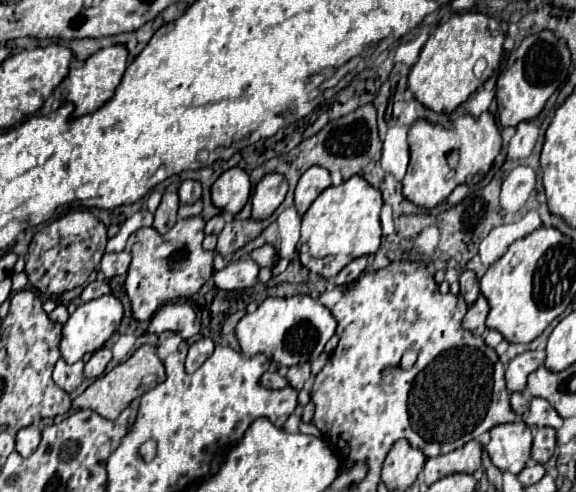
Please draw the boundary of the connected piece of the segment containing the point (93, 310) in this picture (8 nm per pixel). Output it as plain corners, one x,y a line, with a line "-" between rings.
103,295
99,299
93,299
89,303
83,303
81,307
77,307
77,311
63,325
63,339
61,339
63,359
67,363
75,363
75,361
83,359
83,355
101,349
105,345
105,341
117,331
121,319
123,319
123,305
113,295

